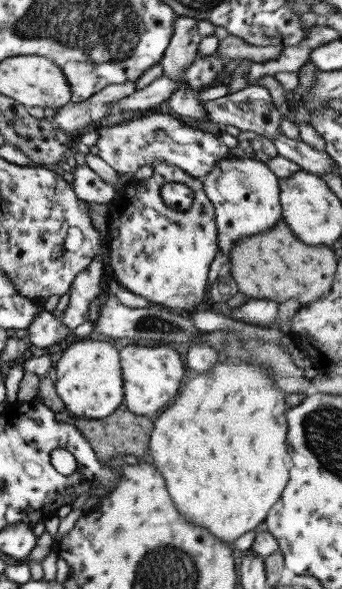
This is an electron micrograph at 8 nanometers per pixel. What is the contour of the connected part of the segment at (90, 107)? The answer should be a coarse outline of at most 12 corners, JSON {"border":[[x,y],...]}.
{"border":[[135,81],[105,86],[83,102],[59,106],[50,120],[74,139],[111,114],[111,101]]}

